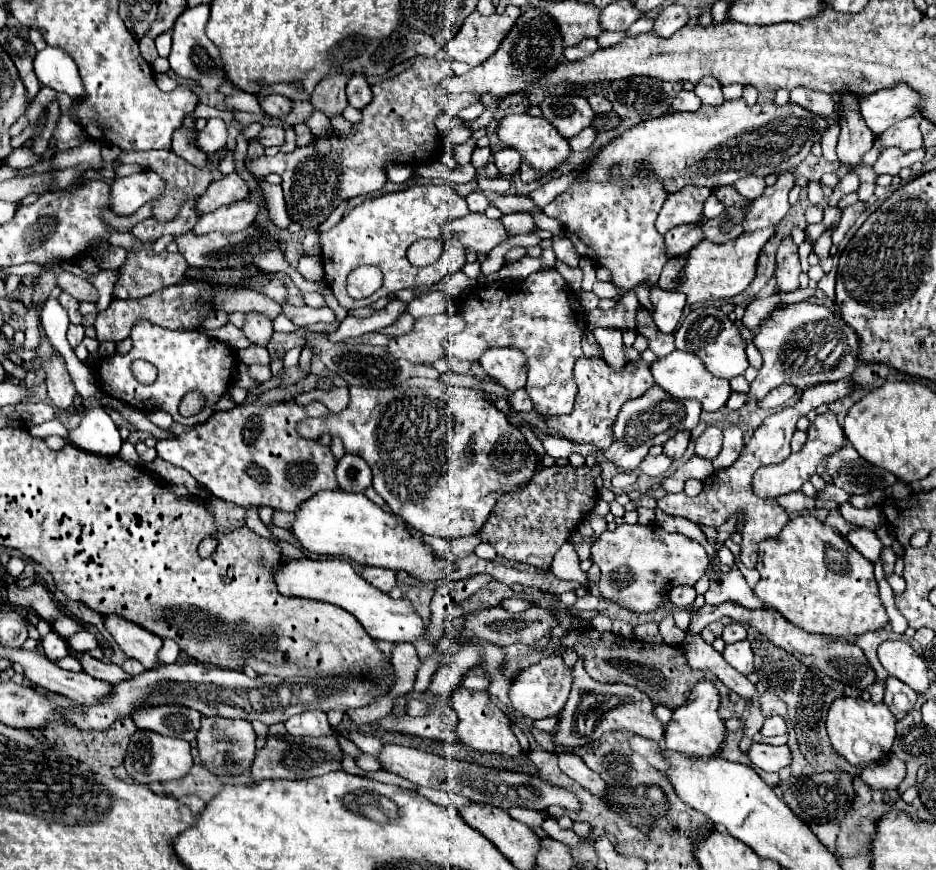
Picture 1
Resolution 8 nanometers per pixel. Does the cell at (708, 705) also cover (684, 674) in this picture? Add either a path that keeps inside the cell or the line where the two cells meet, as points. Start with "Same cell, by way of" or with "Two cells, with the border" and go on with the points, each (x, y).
Two cells, with the border (673, 711), (687, 702), (690, 692), (699, 681), (710, 680), (720, 691), (721, 706), (719, 715), (724, 721)

